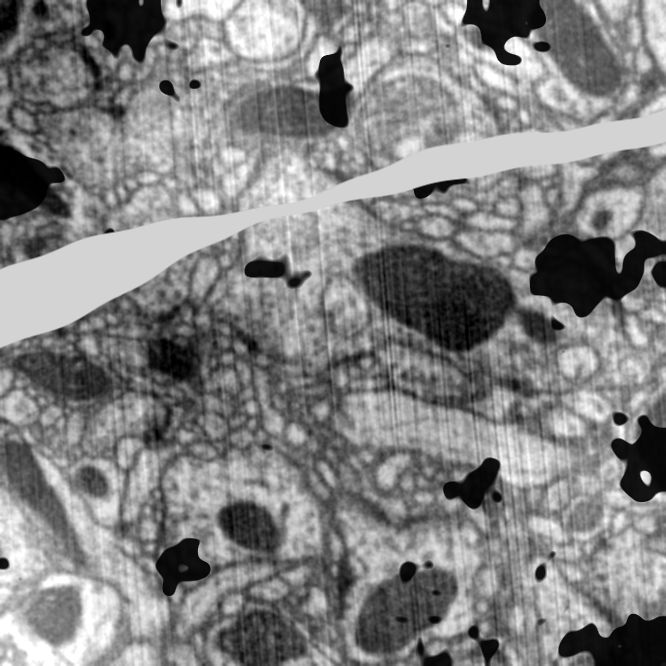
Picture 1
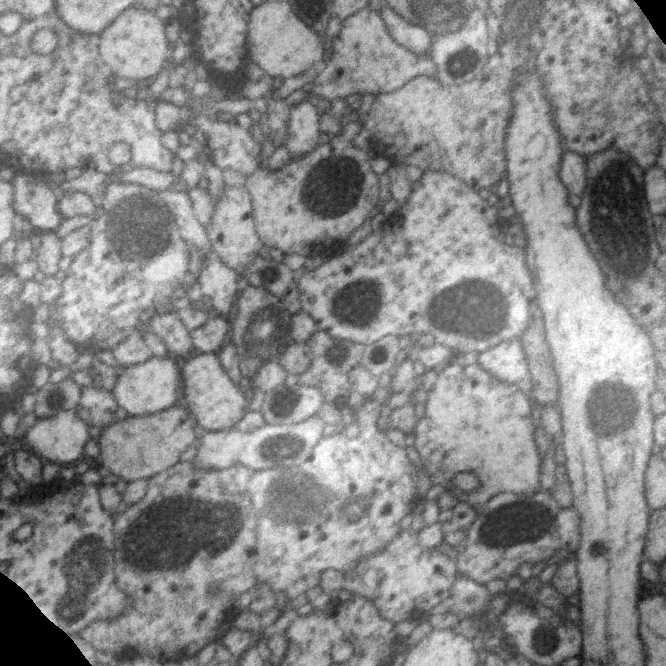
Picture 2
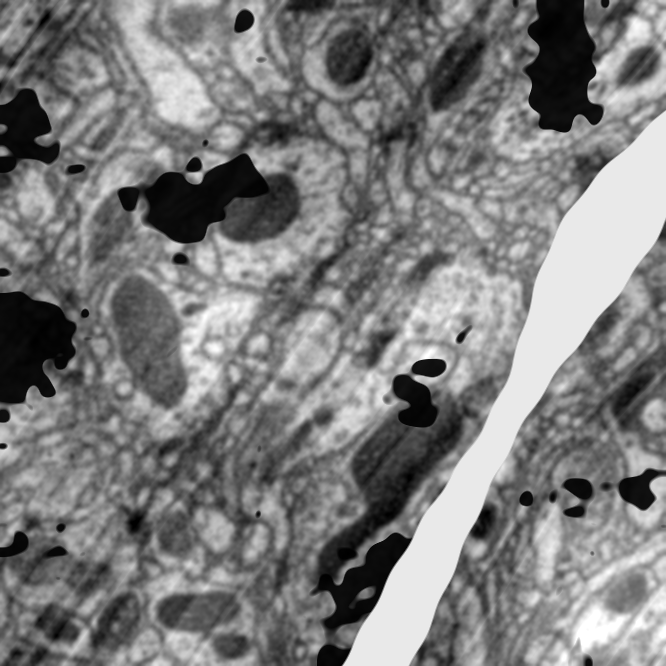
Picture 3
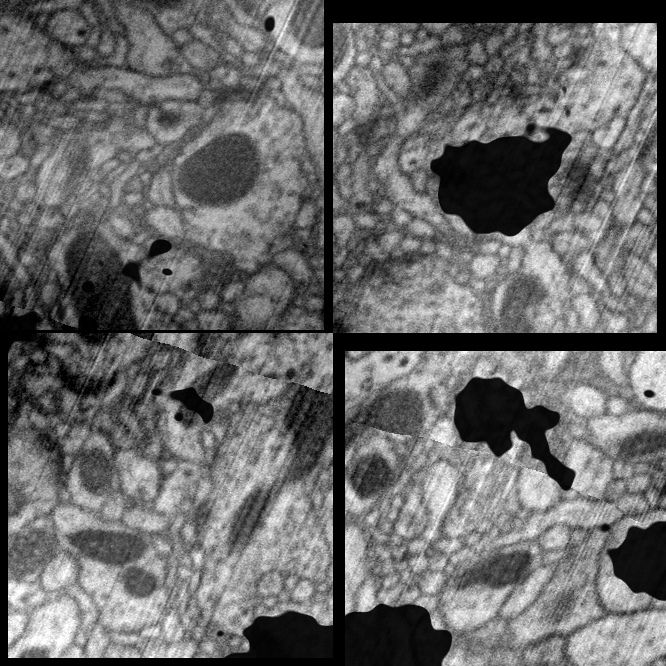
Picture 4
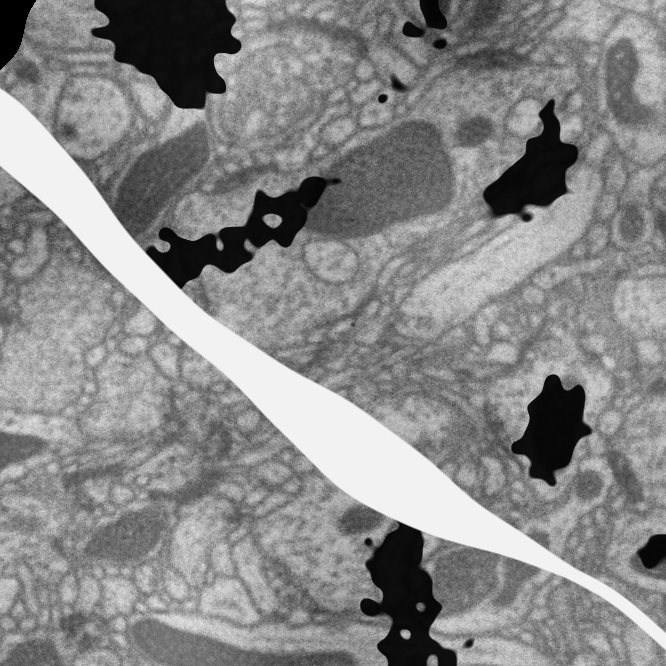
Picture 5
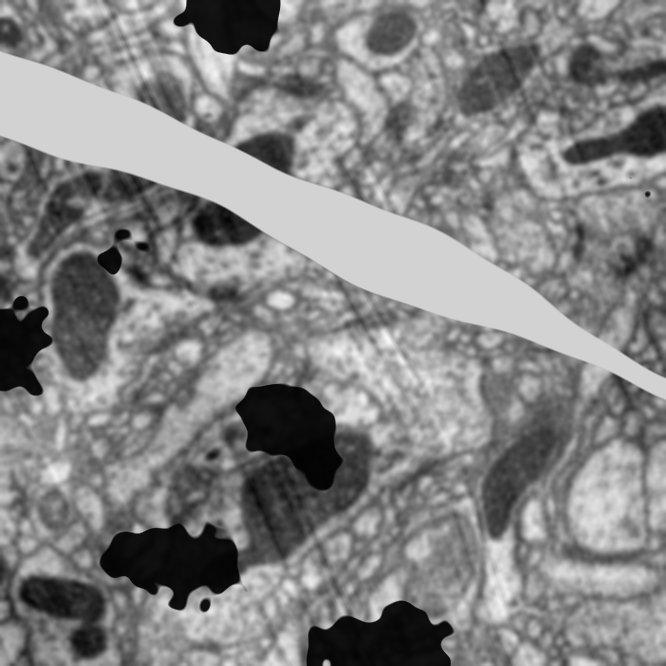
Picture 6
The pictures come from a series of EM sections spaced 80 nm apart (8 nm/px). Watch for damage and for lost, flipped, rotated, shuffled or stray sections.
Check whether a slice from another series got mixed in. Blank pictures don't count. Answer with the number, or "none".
2

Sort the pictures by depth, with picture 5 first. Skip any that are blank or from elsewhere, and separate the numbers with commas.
5, 1, 6, 3, 4

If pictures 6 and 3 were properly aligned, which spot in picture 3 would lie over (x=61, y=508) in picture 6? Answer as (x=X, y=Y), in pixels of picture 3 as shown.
(x=181, y=525)

